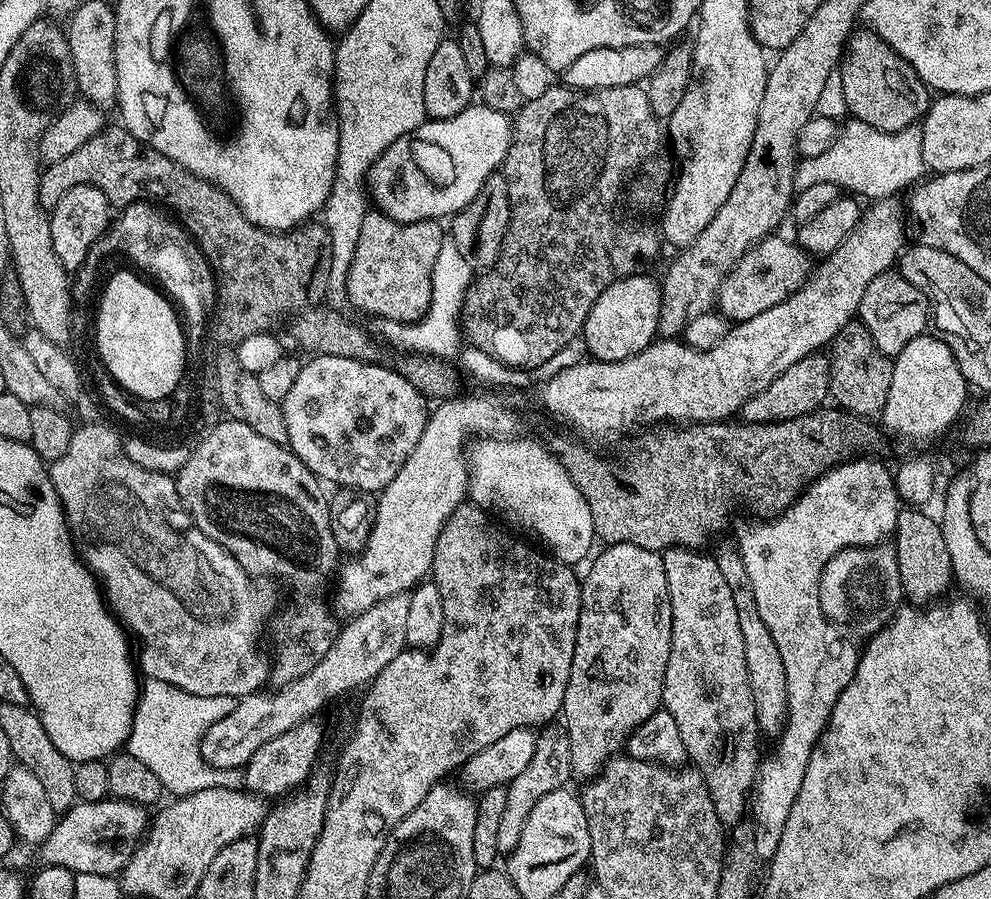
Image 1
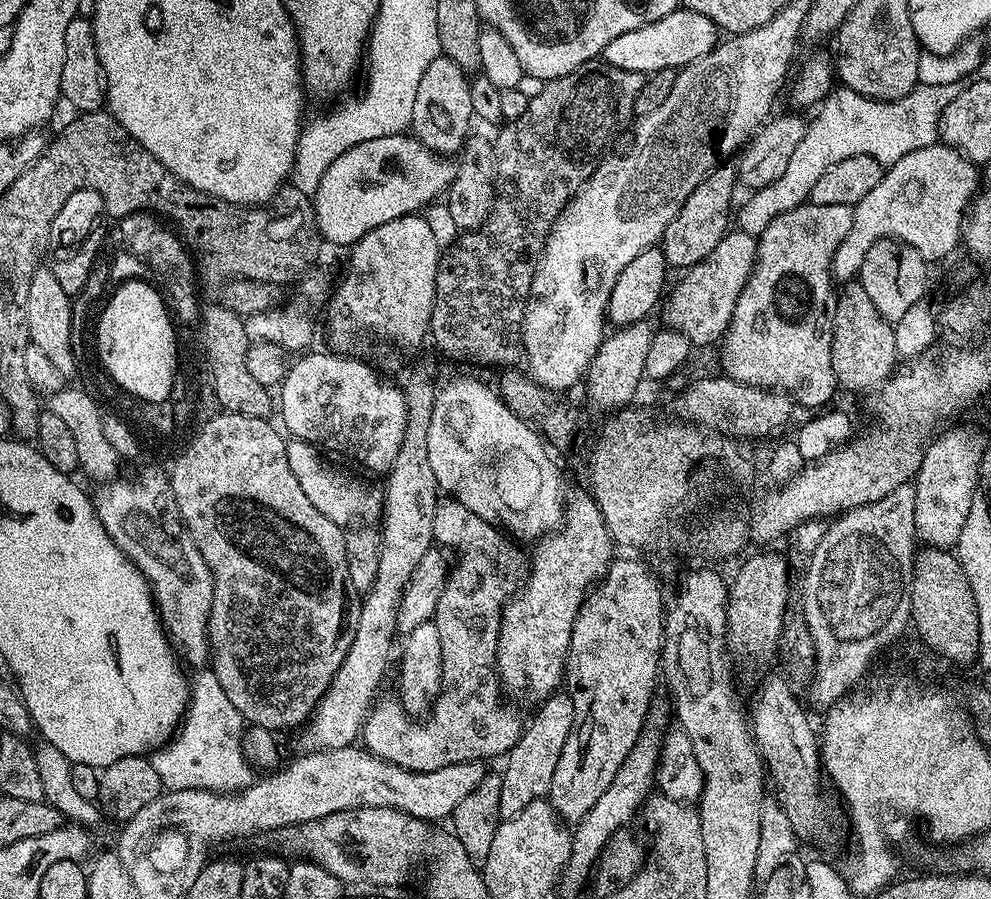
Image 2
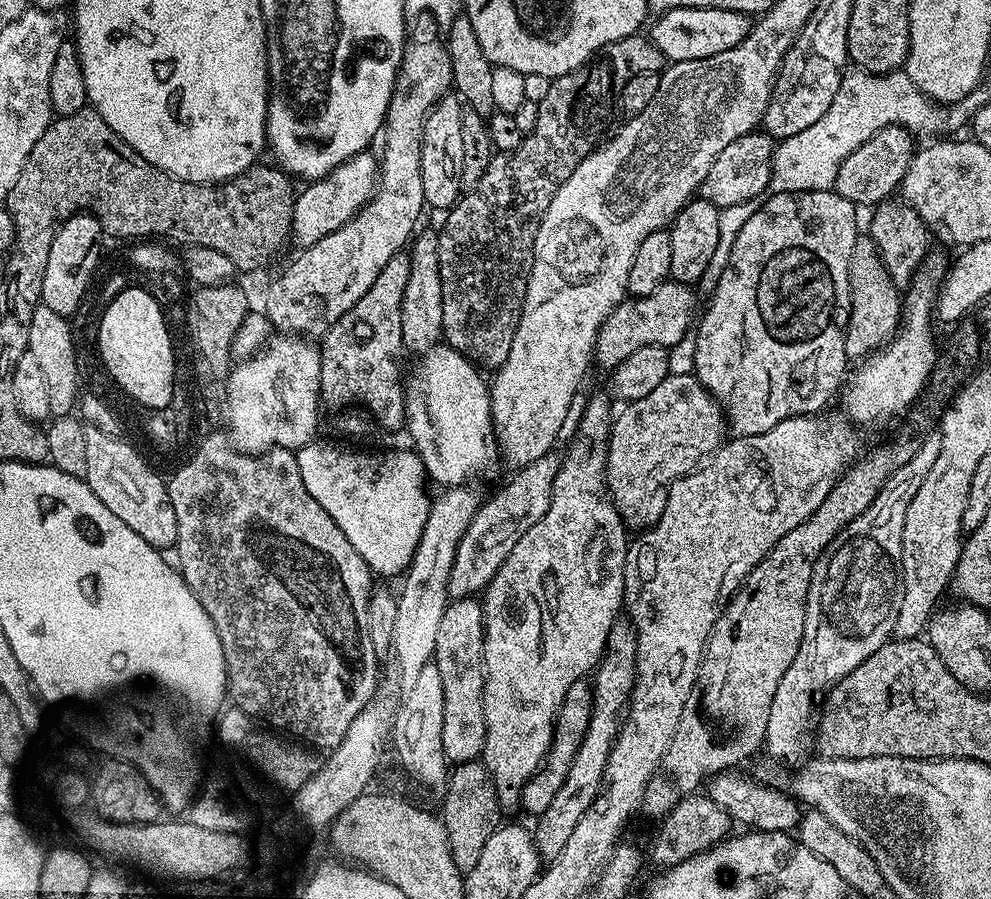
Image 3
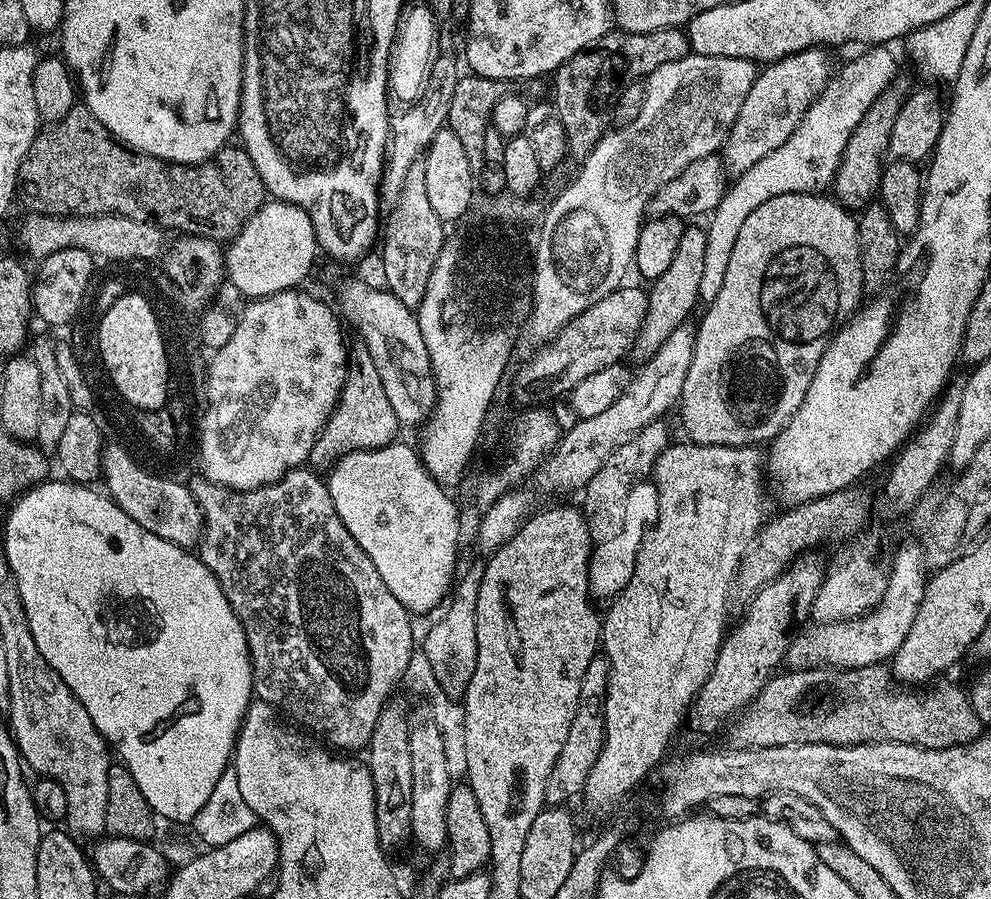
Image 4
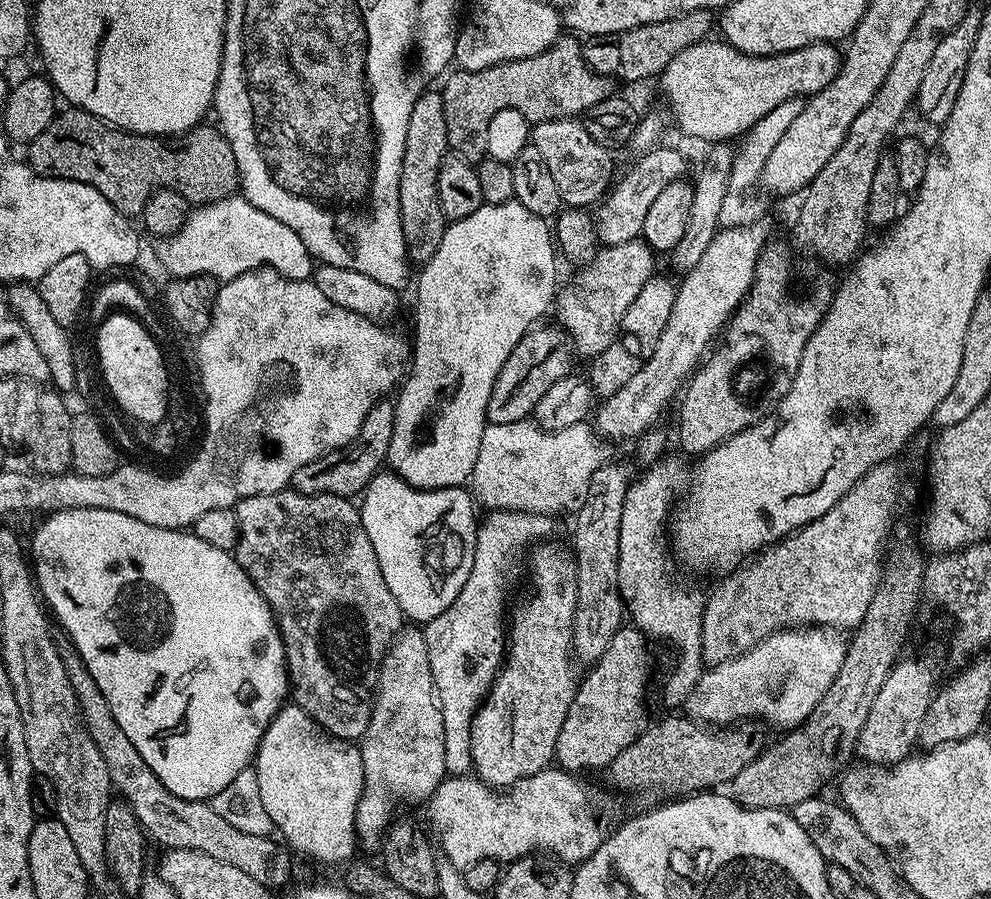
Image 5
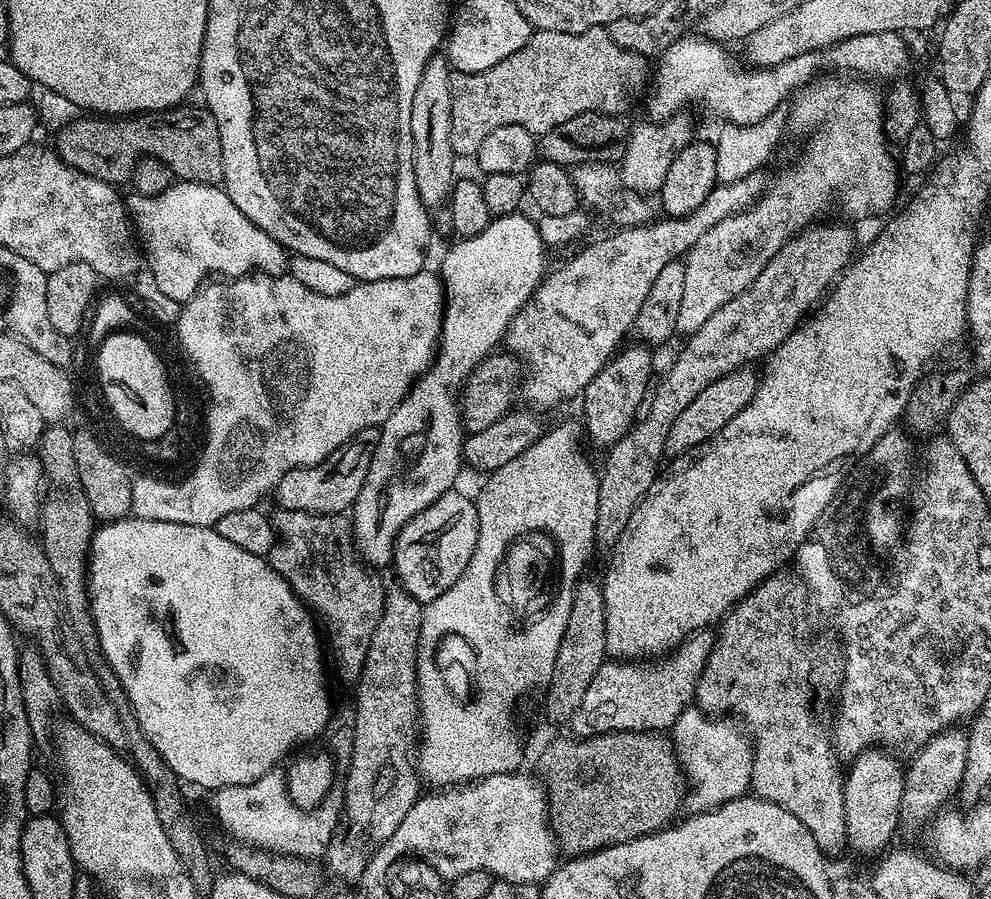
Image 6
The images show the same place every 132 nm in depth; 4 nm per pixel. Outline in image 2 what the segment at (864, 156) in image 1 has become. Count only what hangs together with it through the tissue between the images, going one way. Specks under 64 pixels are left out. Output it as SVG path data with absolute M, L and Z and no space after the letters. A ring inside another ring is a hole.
M919 83L913 92L906 94L906 98L897 100L871 100L849 88L833 87L823 104L815 109L816 117L807 121L802 142L794 150L782 178L762 190L764 208L756 208L752 200L746 201L741 208L739 205L734 216L735 227L759 238L766 226L770 226L770 222L774 222L780 214L794 210L811 197L814 182L818 182L818 178L822 178L822 174L826 174L834 162L869 156L881 166L887 166L898 162L898 158L906 158L906 154L914 150L937 143L940 140L942 114L946 106L950 106L950 102L962 94L964 87L963 83L942 86Z

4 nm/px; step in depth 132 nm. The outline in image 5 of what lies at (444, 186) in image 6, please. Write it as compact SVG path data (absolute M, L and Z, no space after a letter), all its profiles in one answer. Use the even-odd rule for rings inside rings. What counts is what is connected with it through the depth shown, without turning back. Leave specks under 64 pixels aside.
M439 91L424 92L415 97L410 110L410 126L406 126L406 150L402 154L402 174L398 178L398 202L402 218L402 236L406 238L406 250L409 261L413 265L423 266L434 258L438 245L442 243L442 234L446 221L442 214L442 202L438 202L438 174L449 155L448 139L446 138L446 106L443 95Z

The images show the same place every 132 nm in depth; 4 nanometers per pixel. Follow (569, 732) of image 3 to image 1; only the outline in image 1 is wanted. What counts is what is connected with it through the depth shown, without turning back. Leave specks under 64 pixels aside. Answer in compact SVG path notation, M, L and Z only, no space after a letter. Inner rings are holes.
M560 722L549 723L539 729L534 758L530 758L526 770L522 770L522 774L518 774L518 778L514 778L506 785L508 789L506 810L504 810L499 821L498 831L498 850L500 854L510 853L514 850L514 846L518 846L518 838L522 838L522 828L526 826L526 820L530 818L530 810L534 810L534 806L542 798L546 798L546 794L550 794L550 790L565 787L572 779L568 729Z

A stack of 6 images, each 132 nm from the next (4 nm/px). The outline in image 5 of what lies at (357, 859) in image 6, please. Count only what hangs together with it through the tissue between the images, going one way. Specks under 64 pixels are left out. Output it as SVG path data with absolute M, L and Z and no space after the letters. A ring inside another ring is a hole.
M414 626L403 629L388 649L376 679L370 723L358 746L362 754L364 788L356 811L356 839L363 847L365 844L368 848L379 849L384 839L384 831L397 815L396 807L400 802L423 803L431 799L434 790L448 774L445 766L445 723L442 721L441 706L436 701L429 648L424 635L421 629Z

